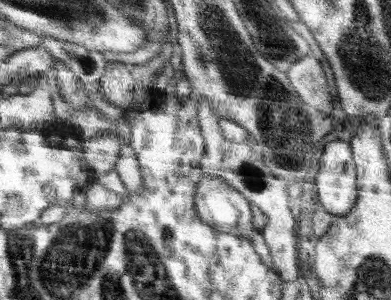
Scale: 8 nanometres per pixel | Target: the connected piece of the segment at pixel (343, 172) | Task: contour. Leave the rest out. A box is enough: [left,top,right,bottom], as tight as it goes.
[315,140,357,215]

